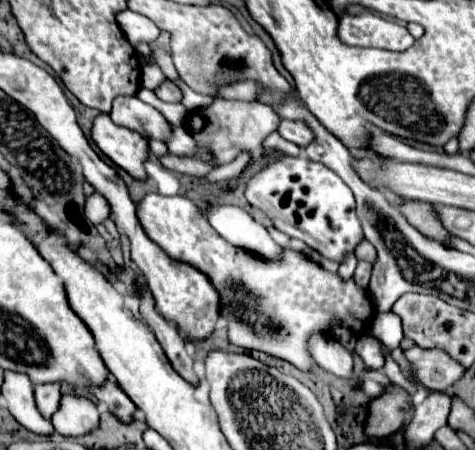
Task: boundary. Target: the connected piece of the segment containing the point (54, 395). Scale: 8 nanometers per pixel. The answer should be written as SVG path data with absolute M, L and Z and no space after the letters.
M44 383L44 385L34 385L34 399L40 415L44 419L50 419L52 413L56 411L60 403L60 383Z

